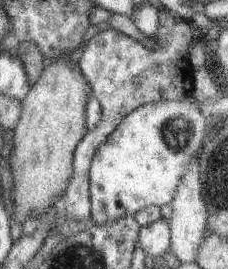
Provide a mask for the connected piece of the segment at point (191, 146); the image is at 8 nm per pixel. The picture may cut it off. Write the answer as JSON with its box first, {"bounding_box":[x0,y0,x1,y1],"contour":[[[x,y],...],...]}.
{"bounding_box":[89,94,212,225],"contour":[[[191,94],[180,101],[164,99],[154,101],[128,113],[99,146],[89,168],[91,217],[96,225],[112,223],[122,219],[122,216],[134,217],[134,213],[144,207],[170,204],[190,157],[200,150],[212,123],[200,113],[198,103]]]}

